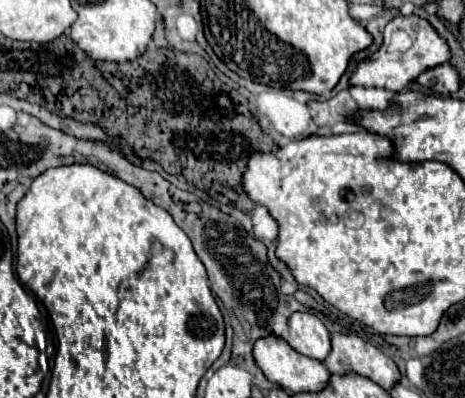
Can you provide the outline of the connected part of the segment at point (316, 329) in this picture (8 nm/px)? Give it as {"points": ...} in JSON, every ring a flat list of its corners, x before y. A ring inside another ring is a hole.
{"points":[[293,312,289,318,289,346,303,356,323,362,331,350,325,324,309,312]]}

